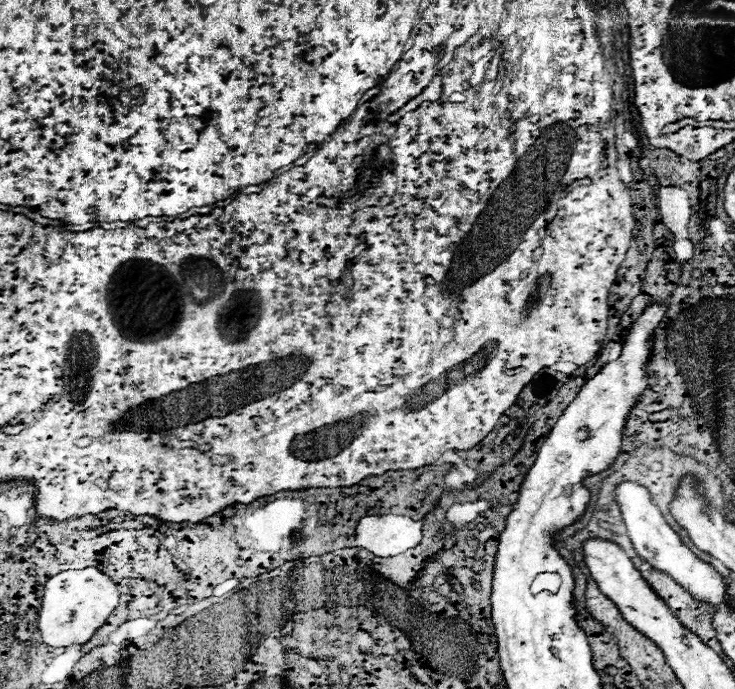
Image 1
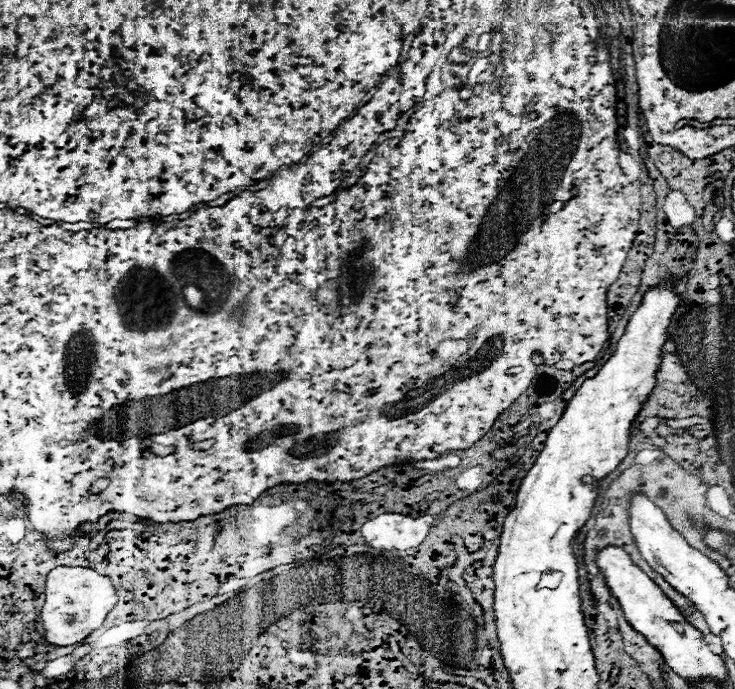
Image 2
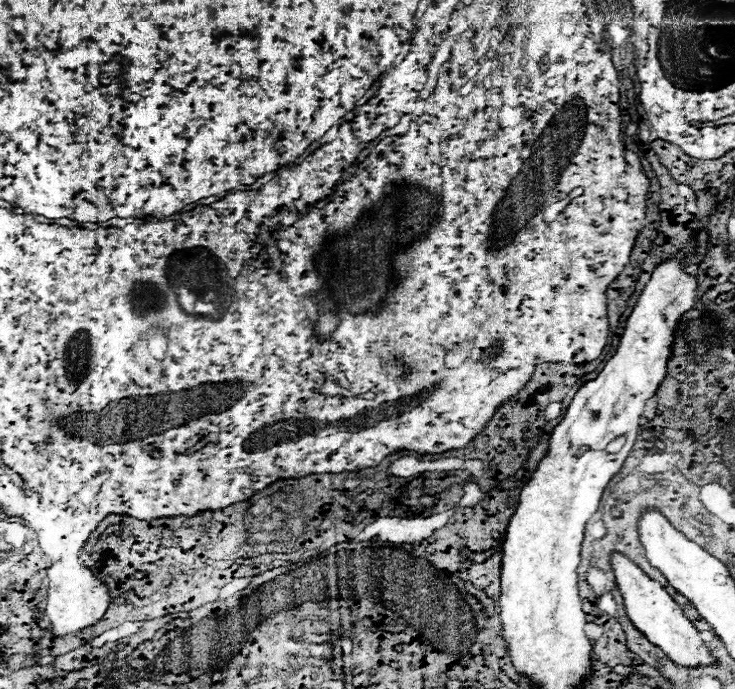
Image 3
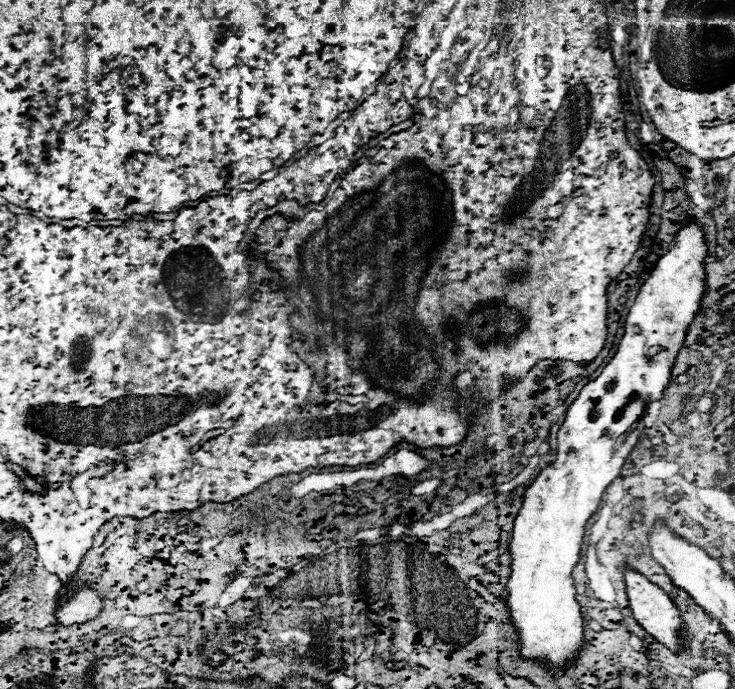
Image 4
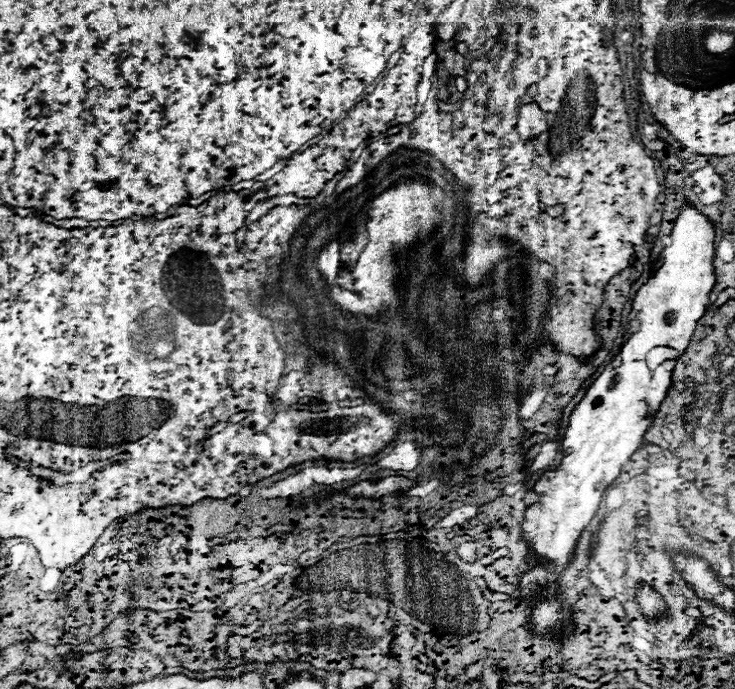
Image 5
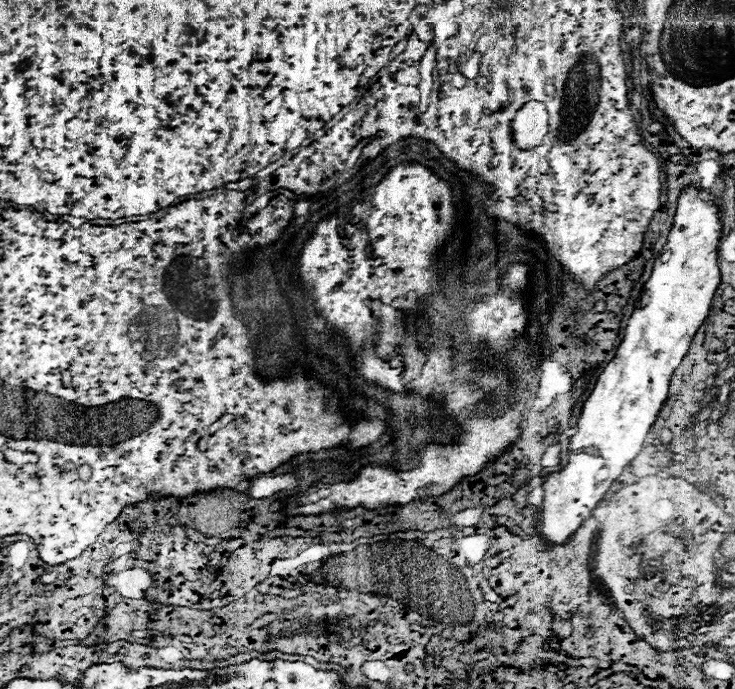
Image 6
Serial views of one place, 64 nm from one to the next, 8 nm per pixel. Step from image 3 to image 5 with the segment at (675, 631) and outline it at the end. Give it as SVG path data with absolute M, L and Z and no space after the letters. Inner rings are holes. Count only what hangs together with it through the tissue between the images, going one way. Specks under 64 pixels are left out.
M644 586L638 592L638 604L642 606L644 614L648 614L648 616L662 616L664 610L666 610L666 604L664 604L662 596L656 594L654 590L650 590L648 586Z

